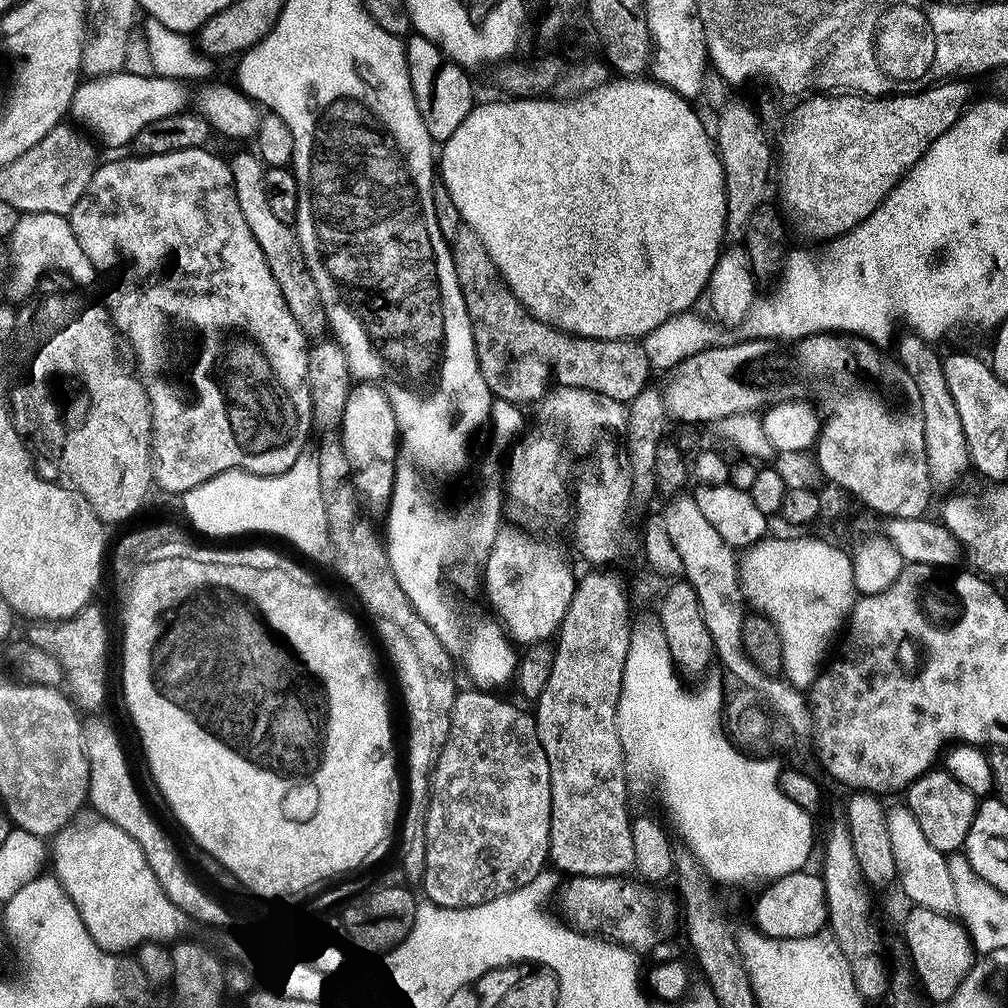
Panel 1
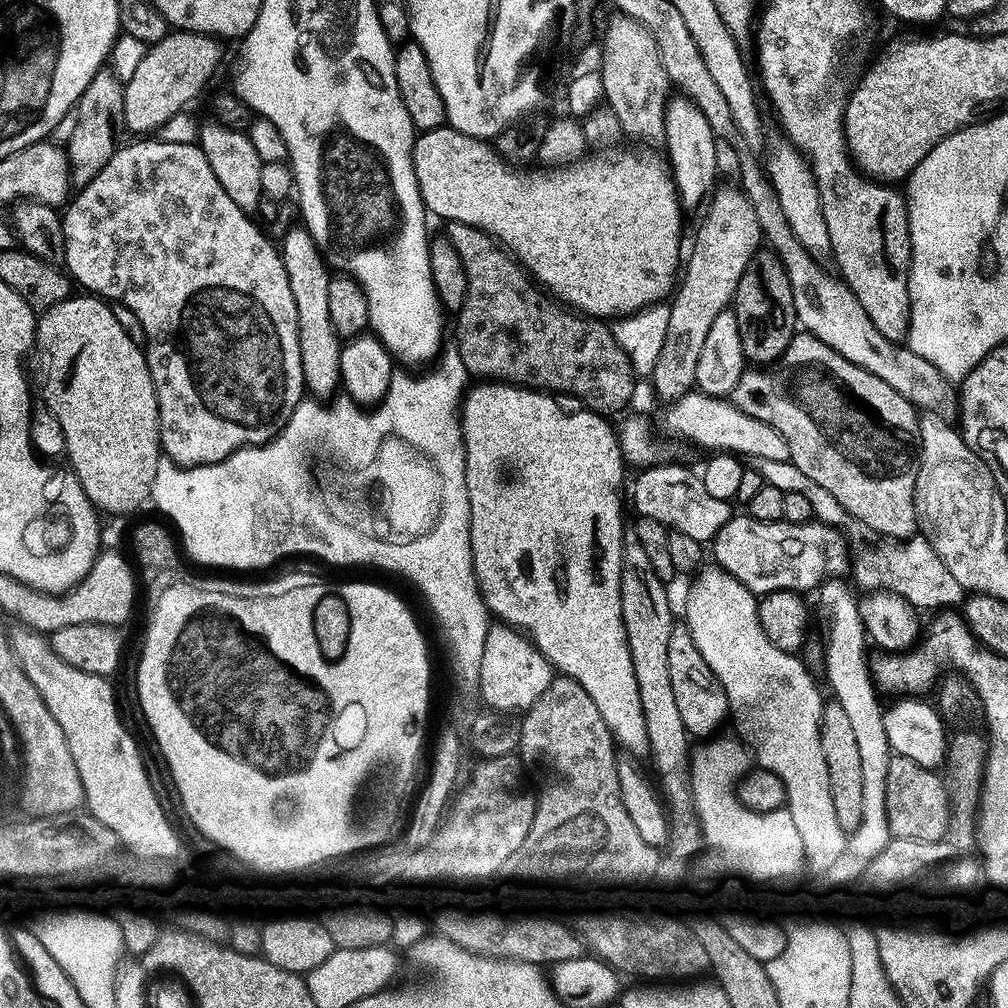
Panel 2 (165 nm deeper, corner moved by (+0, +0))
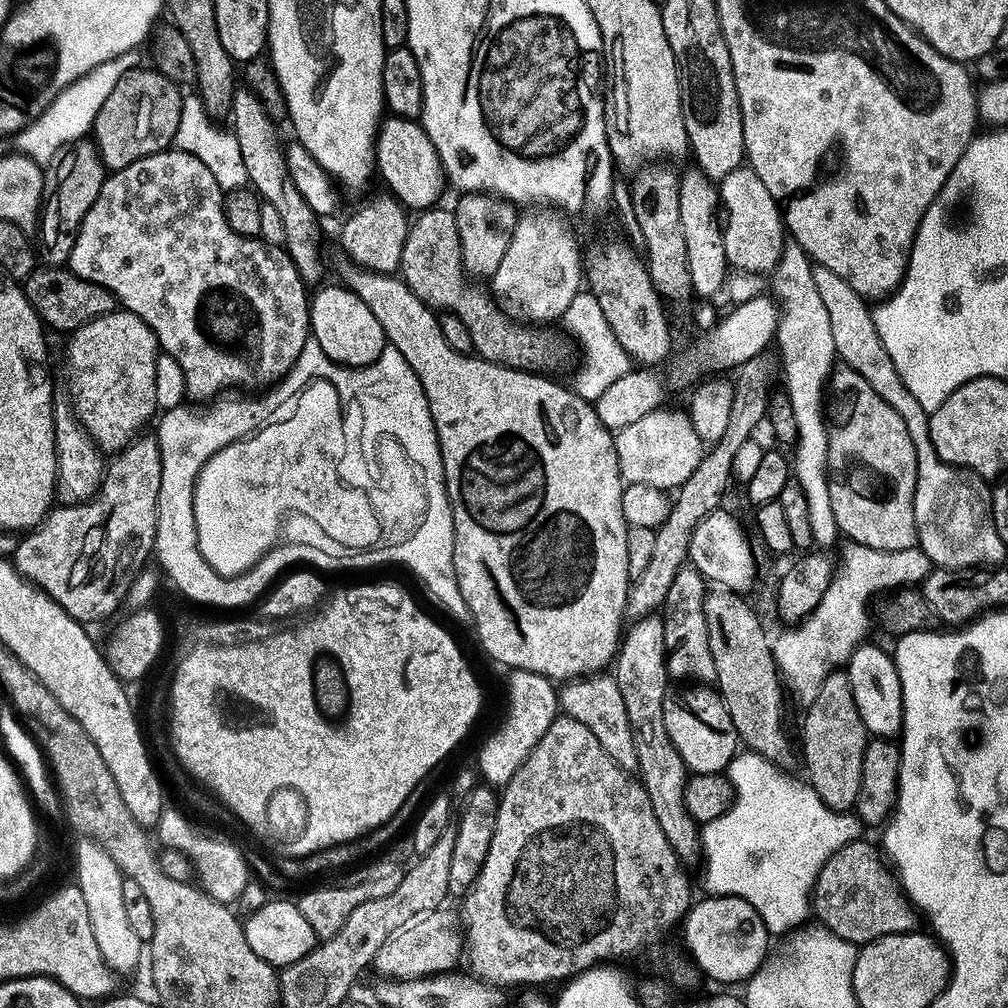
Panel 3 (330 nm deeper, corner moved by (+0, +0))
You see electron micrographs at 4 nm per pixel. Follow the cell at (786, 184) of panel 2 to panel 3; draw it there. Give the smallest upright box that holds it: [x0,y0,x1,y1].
[812,264,1006,568]

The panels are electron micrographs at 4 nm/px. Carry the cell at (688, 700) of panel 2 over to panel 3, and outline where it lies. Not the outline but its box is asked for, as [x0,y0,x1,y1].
[663,686,739,773]

